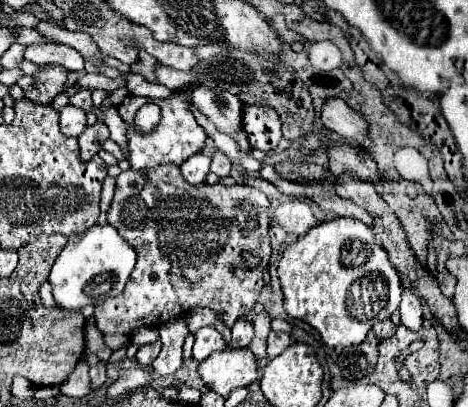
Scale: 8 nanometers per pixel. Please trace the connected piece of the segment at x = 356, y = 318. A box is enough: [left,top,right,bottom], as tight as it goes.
[278,217,402,347]

